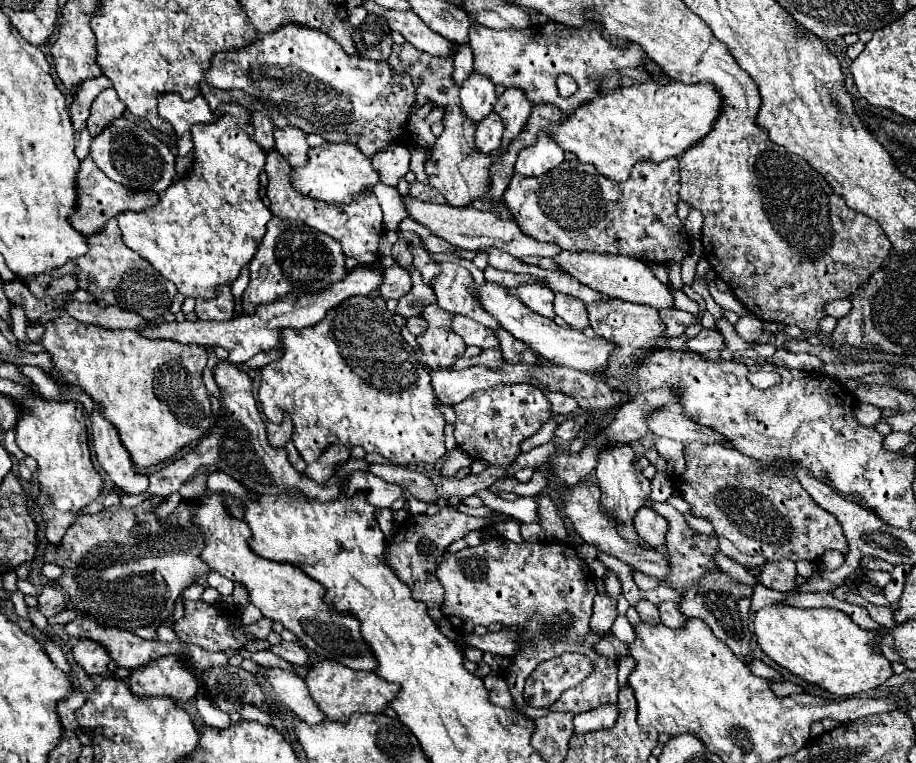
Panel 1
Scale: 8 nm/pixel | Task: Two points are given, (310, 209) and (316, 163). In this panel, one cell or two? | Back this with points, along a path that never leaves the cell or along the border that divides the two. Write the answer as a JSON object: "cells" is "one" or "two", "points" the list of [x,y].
{"cells":"two","points":[[287,173],[291,186],[297,192],[300,192],[300,195],[305,195],[308,196],[308,199],[315,199],[324,203],[348,203],[368,192]]}

